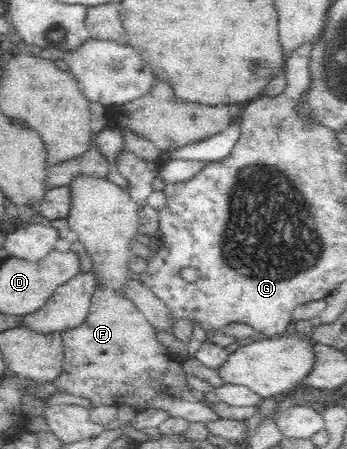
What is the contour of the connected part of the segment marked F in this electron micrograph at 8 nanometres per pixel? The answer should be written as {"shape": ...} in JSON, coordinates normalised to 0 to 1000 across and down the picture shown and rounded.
{"shape":[[[222,390],[196,412],[202,432],[202,477],[196,499],[202,512],[225,523],[222,543],[254,563],[265,579],[262,606],[271,612],[277,637],[259,670],[251,710],[219,731],[176,739],[182,757],[182,826],[167,842],[147,849],[156,862],[179,875],[219,884],[259,889],[262,904],[386,904],[398,915],[427,909],[476,913],[484,927],[527,931],[542,940],[597,942],[628,924],[542,855],[542,835],[524,822],[524,806],[473,773],[450,751],[452,735],[429,722],[421,706],[398,684],[357,657],[363,624],[386,619],[389,610],[369,595],[372,575],[386,570],[378,546],[398,523],[403,459],[340,412],[305,394],[265,394],[259,390]]]}

